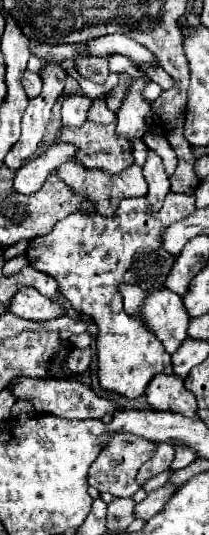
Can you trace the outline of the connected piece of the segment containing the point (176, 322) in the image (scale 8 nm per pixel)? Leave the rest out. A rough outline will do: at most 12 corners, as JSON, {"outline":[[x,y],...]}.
{"outline":[[122,284],[126,312],[174,354],[190,322],[168,288]]}

